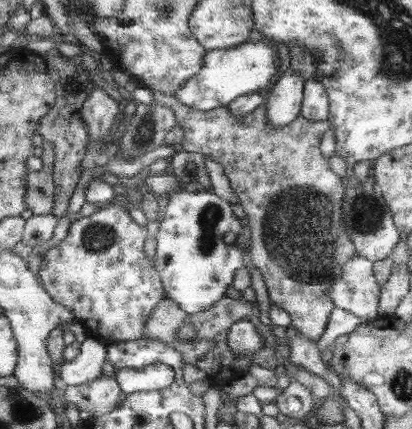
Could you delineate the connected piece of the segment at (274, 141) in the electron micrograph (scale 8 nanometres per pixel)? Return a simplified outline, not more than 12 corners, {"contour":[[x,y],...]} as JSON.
{"contour":[[172,109],[220,163],[270,301],[318,341],[356,245],[328,120]]}

